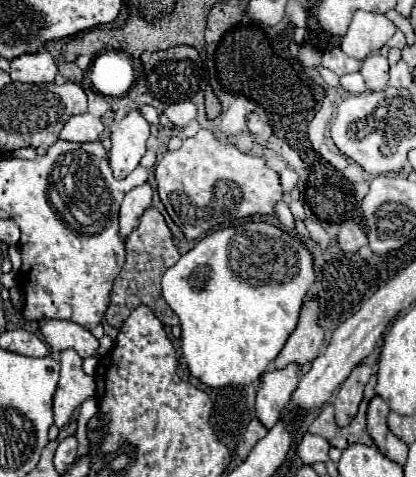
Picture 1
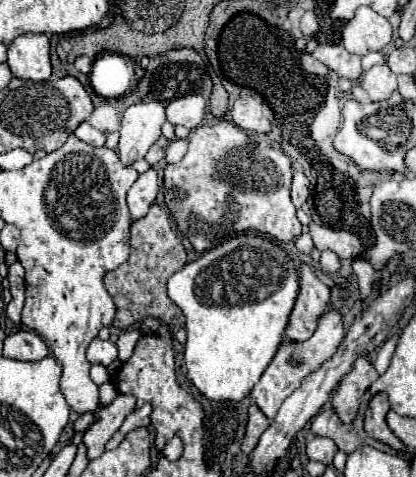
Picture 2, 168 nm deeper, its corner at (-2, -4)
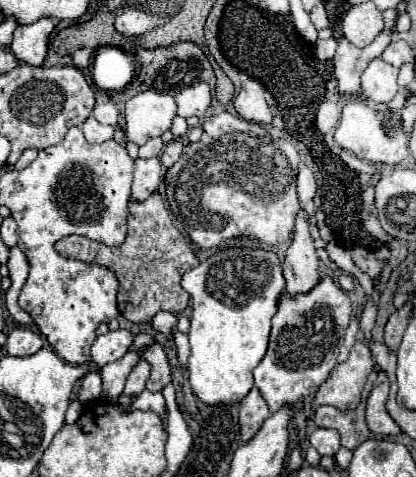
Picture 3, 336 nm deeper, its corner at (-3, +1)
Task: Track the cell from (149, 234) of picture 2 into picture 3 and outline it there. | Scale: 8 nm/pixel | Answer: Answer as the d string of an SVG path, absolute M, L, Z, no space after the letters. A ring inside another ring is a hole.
M152 193L144 203L130 201L128 215L128 237L120 247L104 247L96 241L84 239L82 235L64 237L56 243L56 251L68 259L80 259L92 265L112 269L120 289L118 289L118 311L124 319L132 323L150 321L160 311L170 311L174 315L188 307L188 293L180 287L180 277L184 271L198 265L198 259L188 247L184 235L174 227L170 211L158 193Z

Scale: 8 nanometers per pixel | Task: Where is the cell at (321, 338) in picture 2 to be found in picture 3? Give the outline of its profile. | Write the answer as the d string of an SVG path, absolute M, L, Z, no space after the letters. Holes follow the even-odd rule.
M322 277L308 295L290 297L284 293L280 297L278 313L272 319L268 351L254 369L254 383L272 413L282 405L300 403L308 395L314 395L328 379L330 371L336 367L338 349L344 343L344 331L350 317L350 299L332 277Z

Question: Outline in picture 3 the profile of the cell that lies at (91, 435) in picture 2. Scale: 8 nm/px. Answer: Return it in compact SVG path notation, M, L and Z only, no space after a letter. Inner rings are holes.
M140 361L140 363L132 369L132 373L128 375L128 381L126 381L126 387L124 387L124 395L128 395L128 397L138 397L138 395L144 391L144 383L146 383L148 375L150 375L148 363Z

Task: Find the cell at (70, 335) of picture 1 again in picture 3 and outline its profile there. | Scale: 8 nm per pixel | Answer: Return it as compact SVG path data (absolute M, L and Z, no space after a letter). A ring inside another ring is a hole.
M118 329L118 331L110 331L106 335L100 335L94 341L90 355L92 355L94 363L104 367L104 365L124 357L130 345L132 345L132 333L128 333L126 329Z

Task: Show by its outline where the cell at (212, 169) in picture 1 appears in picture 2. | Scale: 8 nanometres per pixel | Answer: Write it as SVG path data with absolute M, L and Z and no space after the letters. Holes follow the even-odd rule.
M221 120L213 126L199 126L191 130L185 158L165 168L165 204L171 210L177 228L189 238L197 252L207 252L223 240L247 230L263 232L277 242L293 242L301 234L301 222L289 196L291 176L291 160L283 150L273 146L257 148L245 130Z

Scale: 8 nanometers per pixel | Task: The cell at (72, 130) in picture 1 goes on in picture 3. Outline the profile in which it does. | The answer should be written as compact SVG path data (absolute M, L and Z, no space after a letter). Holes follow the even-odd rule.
M88 117L84 123L82 123L82 131L86 135L86 139L90 143L104 143L108 139L112 139L114 135L114 127L110 125L100 125L94 117Z

